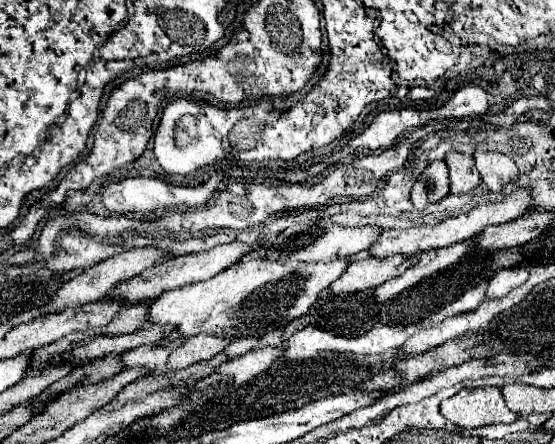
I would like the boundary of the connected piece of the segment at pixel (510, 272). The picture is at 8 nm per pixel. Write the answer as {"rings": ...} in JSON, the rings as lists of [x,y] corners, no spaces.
{"rings":[[[504,268],[488,282],[486,296],[488,298],[502,298],[510,290],[514,290],[516,286],[524,284],[526,280],[528,280],[528,270],[526,268]]]}

